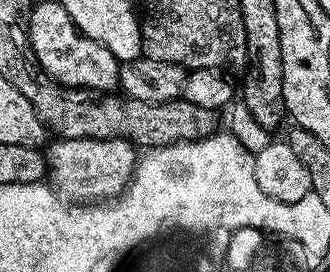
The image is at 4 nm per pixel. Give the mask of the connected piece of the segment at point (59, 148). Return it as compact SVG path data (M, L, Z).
M65 137L55 139L55 142L49 145L46 146L45 156L50 184L72 202L99 203L104 199L114 199L126 189L135 176L137 149L125 137L104 141L88 137Z

